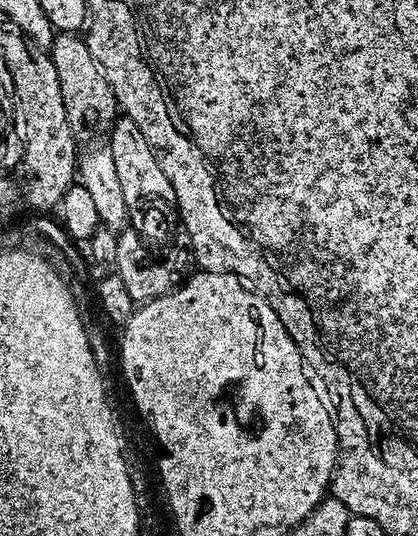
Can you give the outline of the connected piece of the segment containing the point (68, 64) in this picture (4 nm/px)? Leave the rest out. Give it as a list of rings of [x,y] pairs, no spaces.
[[[57,31],[52,37],[50,55],[54,70],[58,70],[58,86],[62,90],[62,102],[66,106],[69,124],[89,124],[92,128],[111,129],[118,116],[116,91],[108,85],[98,62],[94,62],[87,39],[75,32]]]

